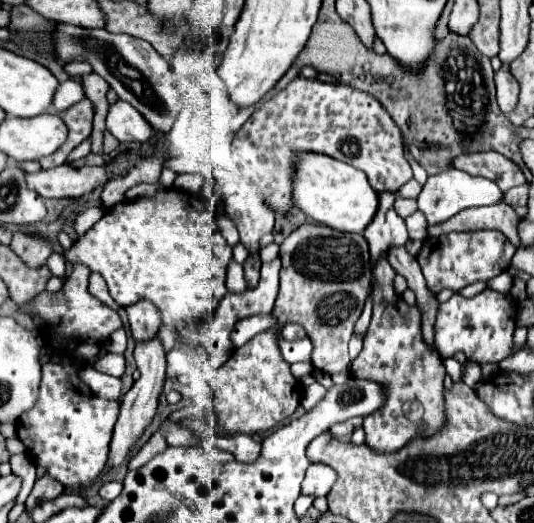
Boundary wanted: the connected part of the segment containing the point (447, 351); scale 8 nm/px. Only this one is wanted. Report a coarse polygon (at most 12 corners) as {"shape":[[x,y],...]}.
{"shape":[[488,287],[439,305],[435,347],[479,363],[511,353],[515,299]]}

